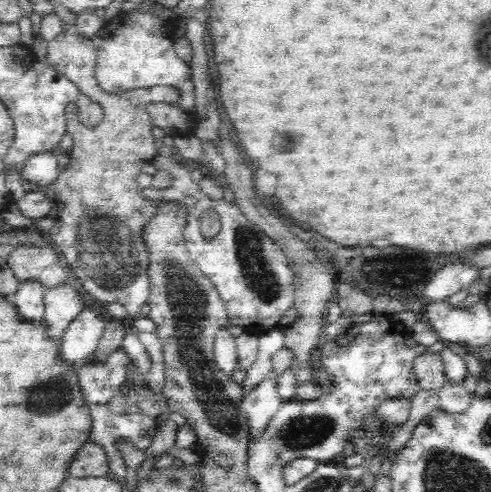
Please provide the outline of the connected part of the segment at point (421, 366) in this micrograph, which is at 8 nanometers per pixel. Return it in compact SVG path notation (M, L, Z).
M427 352L413 360L413 375L422 390L439 391L447 382L440 352Z

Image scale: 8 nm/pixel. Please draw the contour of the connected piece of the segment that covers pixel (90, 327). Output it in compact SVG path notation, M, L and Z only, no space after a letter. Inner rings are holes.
M85 308L72 320L60 339L60 354L66 363L80 366L97 350L108 323L96 310Z

